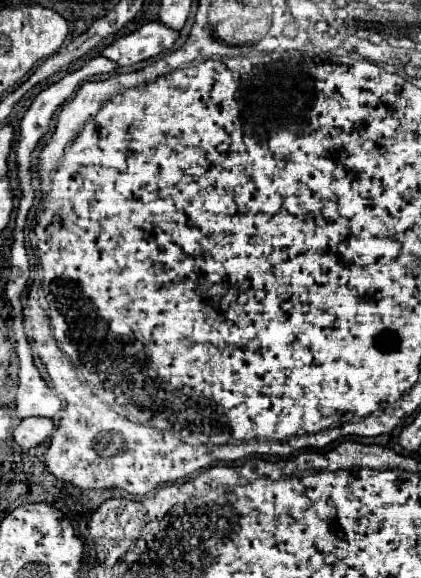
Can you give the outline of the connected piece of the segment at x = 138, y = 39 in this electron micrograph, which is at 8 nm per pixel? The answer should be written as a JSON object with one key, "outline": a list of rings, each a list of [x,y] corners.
{"outline":[[[148,22],[136,32],[118,38],[114,44],[110,44],[102,56],[110,58],[118,66],[132,66],[142,60],[154,58],[162,52],[172,50],[174,42],[180,38],[180,32],[168,30],[168,26],[160,22]]]}

